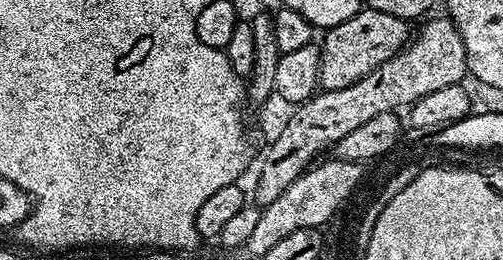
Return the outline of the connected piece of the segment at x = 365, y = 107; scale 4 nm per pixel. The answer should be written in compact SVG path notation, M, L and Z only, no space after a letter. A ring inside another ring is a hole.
M449 18L429 20L425 21L427 24L419 32L417 29L416 35L401 52L397 52L388 62L376 66L372 74L360 78L347 88L319 91L297 105L280 138L270 142L267 152L264 152L265 161L256 193L259 205L276 202L276 198L280 198L280 194L284 194L284 190L288 190L288 186L292 186L292 182L296 182L296 178L300 178L300 174L304 174L319 157L329 153L342 138L352 130L359 129L364 122L371 121L376 114L409 109L420 98L436 90L444 90L444 86L461 84L467 79L464 40L460 30Z

